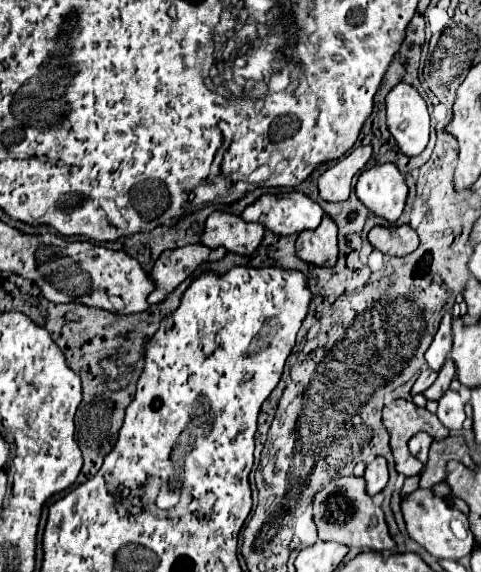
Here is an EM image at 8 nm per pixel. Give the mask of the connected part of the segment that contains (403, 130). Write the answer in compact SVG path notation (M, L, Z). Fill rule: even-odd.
M399 82L387 94L387 126L405 156L417 156L429 142L429 112L421 94Z

